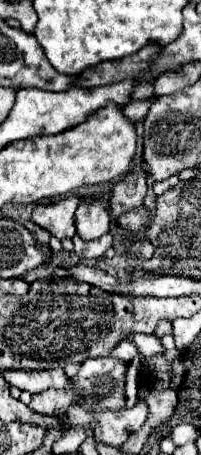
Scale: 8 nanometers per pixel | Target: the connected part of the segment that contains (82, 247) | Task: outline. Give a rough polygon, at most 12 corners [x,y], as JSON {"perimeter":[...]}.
{"perimeter":[[109,232],[85,242],[75,236],[75,254],[83,260],[97,260],[111,248]]}

